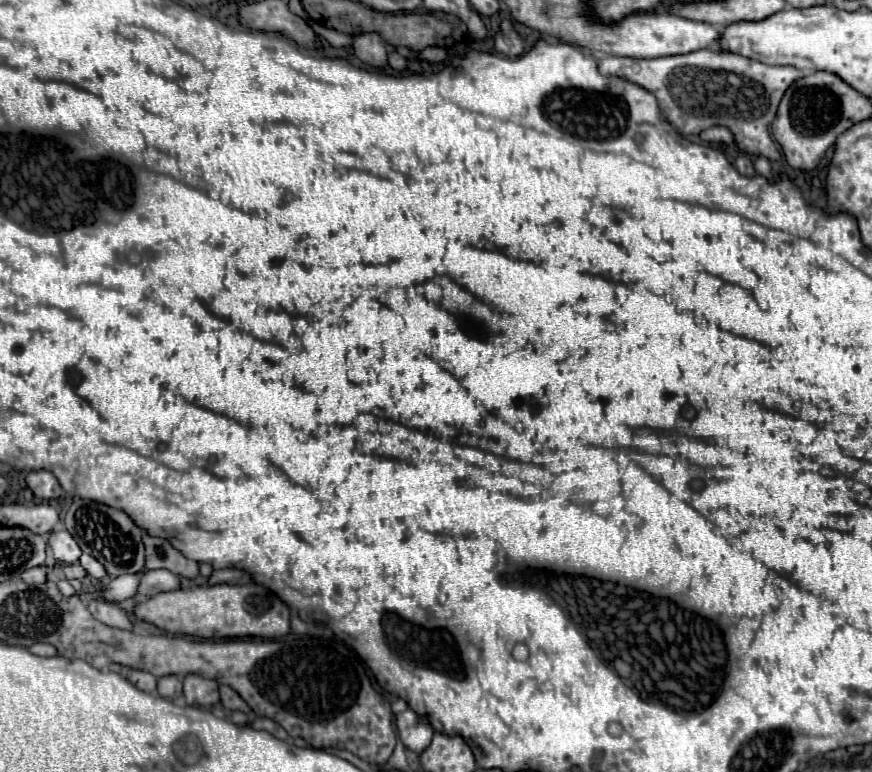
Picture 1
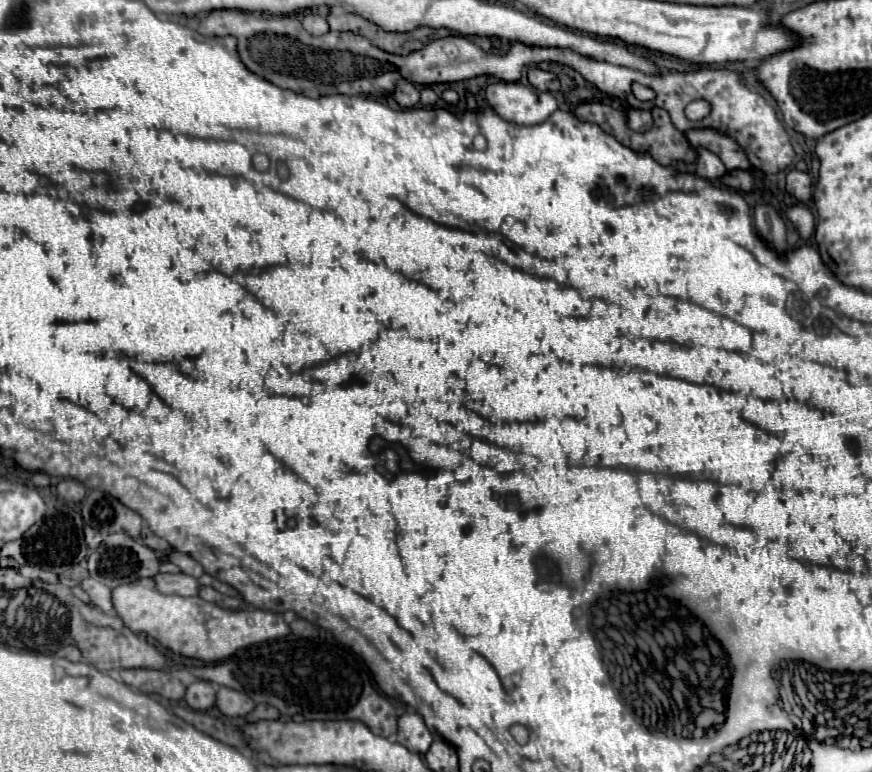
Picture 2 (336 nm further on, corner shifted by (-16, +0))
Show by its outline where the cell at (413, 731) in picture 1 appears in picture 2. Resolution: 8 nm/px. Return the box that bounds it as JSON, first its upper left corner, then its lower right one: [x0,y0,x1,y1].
[398,712,432,754]

